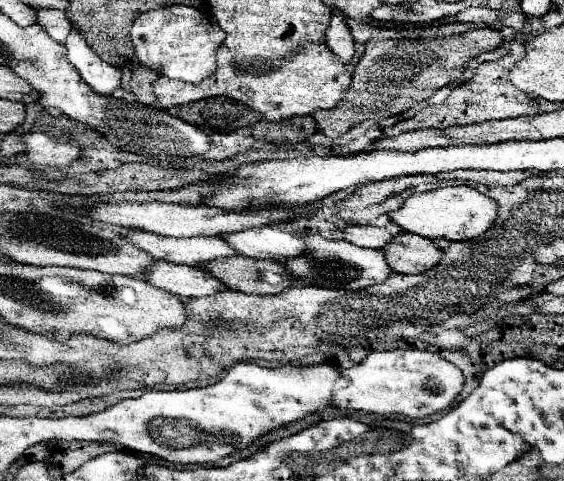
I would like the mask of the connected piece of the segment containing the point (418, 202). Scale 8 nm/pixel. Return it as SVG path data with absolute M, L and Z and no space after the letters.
M452 186L452 188L438 188L432 192L422 192L422 194L410 194L404 204L390 212L390 220L394 224L398 224L404 232L410 234L418 234L430 240L470 240L476 238L480 234L484 234L484 230L488 230L488 226L492 226L494 218L496 218L498 206L492 198L488 198L486 194L478 192L472 186Z

